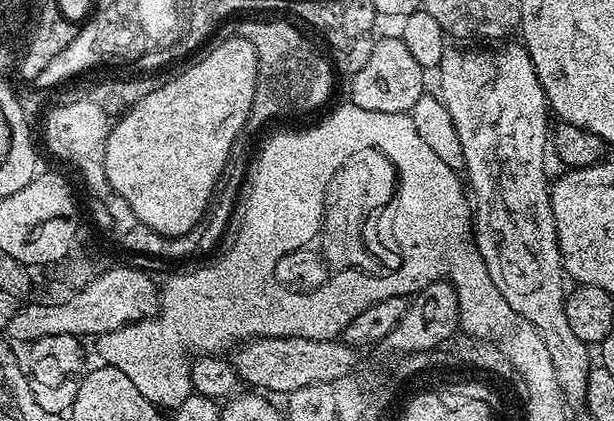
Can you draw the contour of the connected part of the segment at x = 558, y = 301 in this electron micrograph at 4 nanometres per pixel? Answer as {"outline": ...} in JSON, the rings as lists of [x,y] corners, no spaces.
{"outline":[[[516,46],[501,47],[498,51],[446,50],[445,55],[441,58],[439,68],[439,74],[441,74],[439,98],[444,103],[447,113],[451,113],[451,121],[455,125],[455,133],[459,137],[459,145],[463,145],[463,157],[465,158],[463,171],[467,176],[467,187],[471,192],[472,206],[475,208],[475,238],[483,261],[487,265],[487,273],[491,273],[491,281],[495,281],[495,289],[499,289],[499,293],[503,293],[507,305],[511,305],[513,312],[521,316],[525,322],[531,323],[537,331],[537,337],[543,341],[543,345],[547,345],[547,353],[551,353],[551,365],[555,365],[555,377],[561,381],[566,400],[570,404],[577,403],[577,405],[581,405],[585,402],[587,372],[590,370],[591,362],[589,363],[589,355],[585,352],[588,351],[587,344],[579,341],[579,337],[575,337],[575,332],[571,330],[571,324],[567,321],[567,313],[565,312],[565,297],[567,294],[565,283],[567,284],[567,276],[565,267],[561,263],[561,250],[559,249],[555,219],[551,209],[551,201],[549,200],[551,179],[550,176],[545,176],[545,147],[547,151],[547,144],[551,139],[551,112],[549,102],[546,101],[543,93],[543,85],[535,73],[535,65],[531,61],[531,57],[525,51],[524,46]]]}

